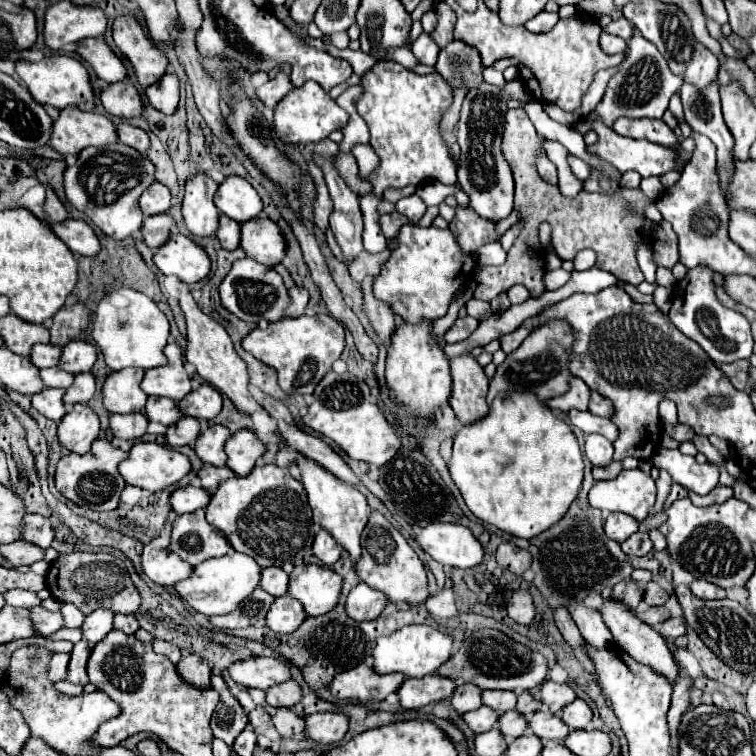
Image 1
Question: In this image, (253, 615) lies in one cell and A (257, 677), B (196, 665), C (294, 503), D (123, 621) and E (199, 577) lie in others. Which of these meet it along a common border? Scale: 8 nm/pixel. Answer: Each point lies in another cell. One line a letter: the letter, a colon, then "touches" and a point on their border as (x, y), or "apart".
A: apart
B: apart
C: apart
D: apart
E: touches (237, 606)

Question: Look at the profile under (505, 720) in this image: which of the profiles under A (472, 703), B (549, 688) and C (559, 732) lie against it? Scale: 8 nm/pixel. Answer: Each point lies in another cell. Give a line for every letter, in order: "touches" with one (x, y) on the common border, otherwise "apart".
A: apart
B: apart
C: touches (526, 724)

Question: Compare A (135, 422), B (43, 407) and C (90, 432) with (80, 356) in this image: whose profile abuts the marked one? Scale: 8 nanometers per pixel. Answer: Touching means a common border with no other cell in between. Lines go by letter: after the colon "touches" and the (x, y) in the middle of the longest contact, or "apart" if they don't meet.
A: apart
B: apart
C: apart

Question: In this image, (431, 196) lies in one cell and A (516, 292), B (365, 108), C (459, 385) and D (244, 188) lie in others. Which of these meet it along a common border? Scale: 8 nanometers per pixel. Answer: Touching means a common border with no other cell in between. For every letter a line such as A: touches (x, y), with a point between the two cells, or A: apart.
A: apart
B: touches (437, 180)
C: apart
D: apart

